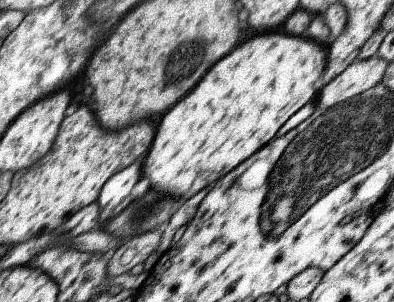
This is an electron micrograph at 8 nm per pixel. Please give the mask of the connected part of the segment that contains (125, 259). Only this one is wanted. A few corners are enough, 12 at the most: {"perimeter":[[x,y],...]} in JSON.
{"perimeter":[[161,232],[123,242],[108,261],[108,276],[129,273],[159,248]]}

